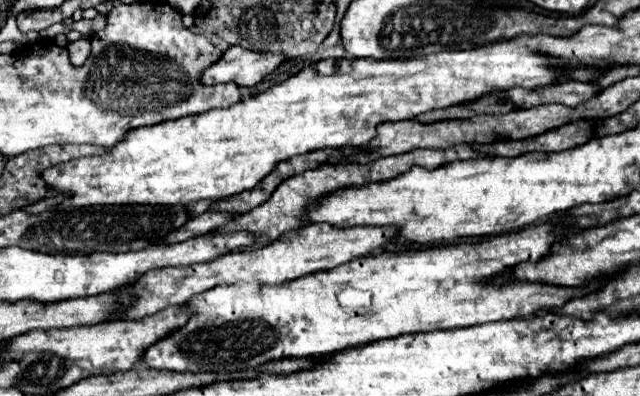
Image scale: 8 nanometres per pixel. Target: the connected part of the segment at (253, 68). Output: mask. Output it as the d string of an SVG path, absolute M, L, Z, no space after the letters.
M239 45L229 47L223 57L201 73L201 85L217 83L237 83L239 87L253 87L265 79L273 69L285 61L281 53L259 53L249 51Z

